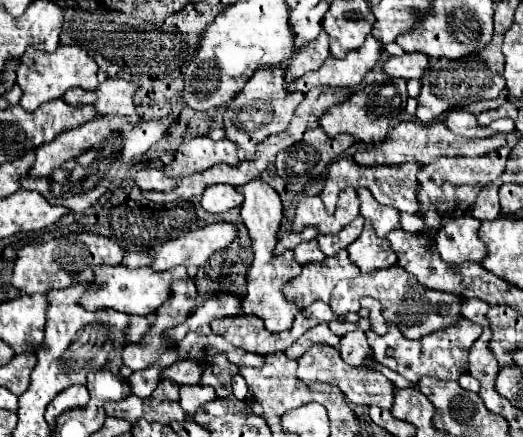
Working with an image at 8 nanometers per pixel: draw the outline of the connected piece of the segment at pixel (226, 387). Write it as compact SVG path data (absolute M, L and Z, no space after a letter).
M218 354L206 364L200 384L212 386L216 390L218 398L228 398L232 394L230 380L232 380L234 372L238 372L238 366L228 362L228 358L224 354Z

